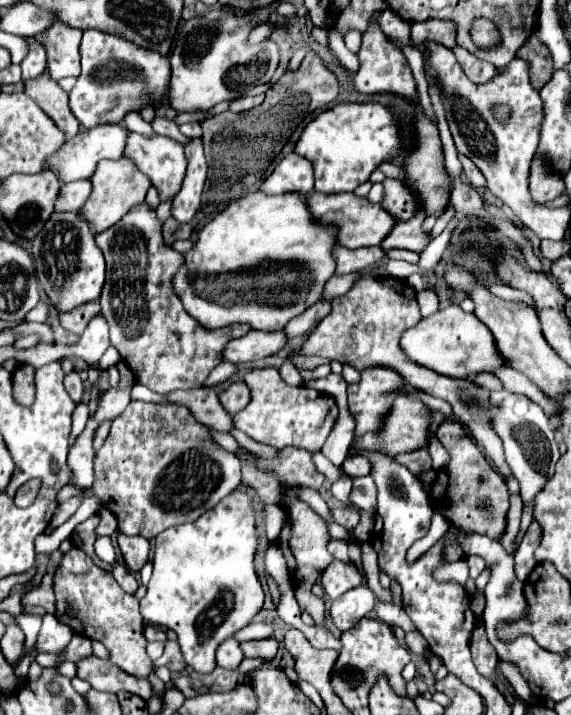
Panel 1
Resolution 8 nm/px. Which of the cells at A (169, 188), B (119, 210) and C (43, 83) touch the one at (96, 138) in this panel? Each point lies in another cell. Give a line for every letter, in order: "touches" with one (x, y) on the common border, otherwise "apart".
A: touches (124, 144)
B: touches (100, 161)
C: touches (74, 135)

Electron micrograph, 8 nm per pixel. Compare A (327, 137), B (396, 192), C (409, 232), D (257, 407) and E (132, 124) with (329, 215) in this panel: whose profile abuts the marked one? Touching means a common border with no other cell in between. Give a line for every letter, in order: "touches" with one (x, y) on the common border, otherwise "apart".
A: touches (332, 194)
B: touches (388, 212)
C: touches (388, 233)
D: apart
E: apart

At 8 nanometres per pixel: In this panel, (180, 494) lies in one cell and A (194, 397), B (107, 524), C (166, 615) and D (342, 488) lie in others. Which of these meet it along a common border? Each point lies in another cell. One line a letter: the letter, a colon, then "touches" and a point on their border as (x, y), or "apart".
A: touches (175, 403)
B: touches (112, 514)
C: touches (198, 517)
D: apart

